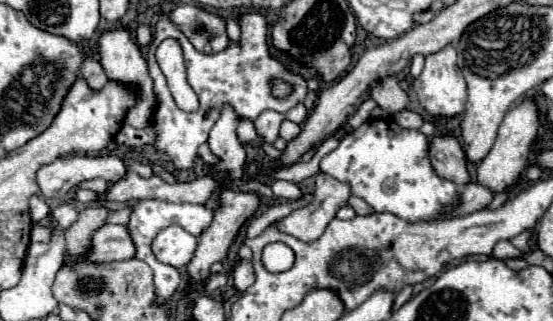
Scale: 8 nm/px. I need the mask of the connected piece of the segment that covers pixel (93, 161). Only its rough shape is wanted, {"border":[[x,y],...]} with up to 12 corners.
{"border":[[67,155],[37,171],[47,199],[87,179],[121,181],[117,155]]}

